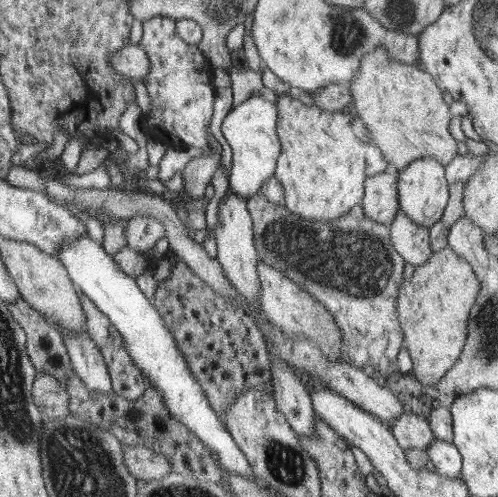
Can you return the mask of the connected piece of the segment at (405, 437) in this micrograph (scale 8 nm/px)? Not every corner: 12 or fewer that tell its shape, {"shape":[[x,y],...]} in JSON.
{"shape":[[403,413],[389,427],[405,452],[435,440],[427,415]]}

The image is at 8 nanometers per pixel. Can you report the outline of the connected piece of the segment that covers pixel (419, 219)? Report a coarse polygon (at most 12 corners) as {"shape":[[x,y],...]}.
{"shape":[[435,158],[398,171],[399,208],[429,229],[448,204]]}

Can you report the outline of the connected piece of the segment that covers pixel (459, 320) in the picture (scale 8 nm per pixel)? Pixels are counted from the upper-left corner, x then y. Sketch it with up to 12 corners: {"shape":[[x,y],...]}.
{"shape":[[449,246],[396,303],[411,370],[438,385],[459,360],[482,284]]}

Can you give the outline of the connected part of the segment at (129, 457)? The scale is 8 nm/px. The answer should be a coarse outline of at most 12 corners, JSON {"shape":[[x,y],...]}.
{"shape":[[122,444],[123,464],[136,478],[160,479],[169,461],[140,444]]}

